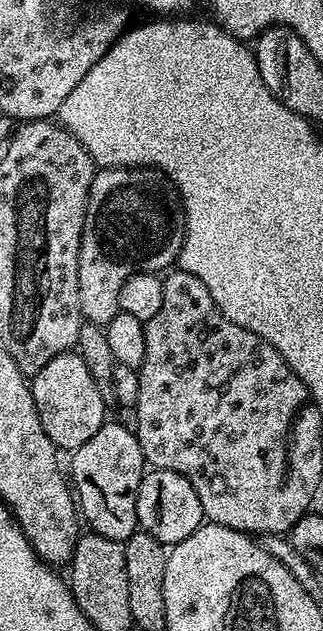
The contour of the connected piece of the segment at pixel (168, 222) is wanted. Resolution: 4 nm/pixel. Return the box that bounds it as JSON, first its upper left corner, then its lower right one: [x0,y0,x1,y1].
[78,167,184,326]

